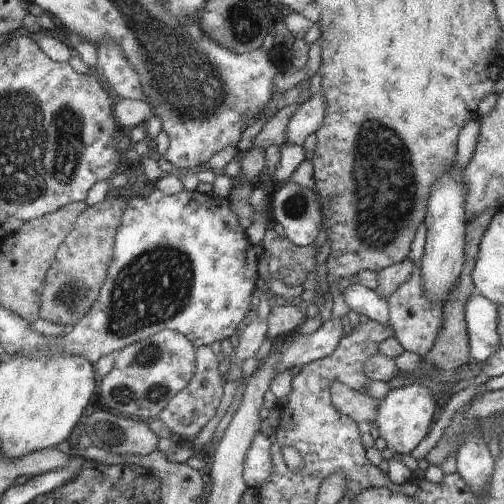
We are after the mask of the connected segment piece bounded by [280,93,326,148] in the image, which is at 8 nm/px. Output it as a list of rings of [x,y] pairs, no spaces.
[[[322,93],[313,98],[309,98],[305,103],[302,103],[295,113],[289,119],[286,129],[286,139],[280,144],[281,148],[289,145],[304,146],[304,140],[314,134],[326,116],[326,104]]]

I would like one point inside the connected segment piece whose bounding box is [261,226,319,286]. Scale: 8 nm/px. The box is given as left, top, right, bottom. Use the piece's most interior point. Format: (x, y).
(291, 264)

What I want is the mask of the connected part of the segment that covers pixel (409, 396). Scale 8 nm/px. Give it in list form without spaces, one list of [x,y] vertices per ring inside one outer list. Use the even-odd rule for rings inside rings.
[[[413,383],[396,389],[390,389],[384,400],[379,401],[376,426],[379,436],[386,442],[386,446],[395,454],[410,454],[429,434],[433,426],[436,400],[432,390],[423,384]]]

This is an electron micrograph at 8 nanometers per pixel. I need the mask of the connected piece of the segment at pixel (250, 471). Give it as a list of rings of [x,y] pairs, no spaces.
[[[258,431],[244,457],[243,478],[247,486],[256,491],[260,490],[262,484],[268,482],[274,470],[272,456],[270,456],[271,443],[269,438]]]

